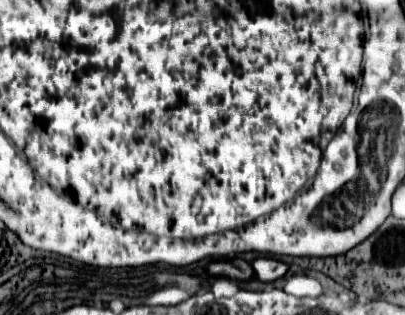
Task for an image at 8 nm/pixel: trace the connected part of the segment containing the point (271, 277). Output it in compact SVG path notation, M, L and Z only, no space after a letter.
M258 258L258 260L254 260L254 270L256 270L258 280L274 282L288 272L288 266L274 258Z

